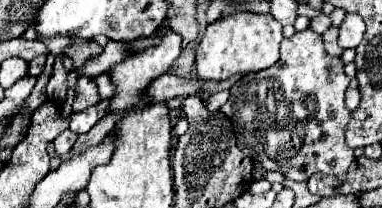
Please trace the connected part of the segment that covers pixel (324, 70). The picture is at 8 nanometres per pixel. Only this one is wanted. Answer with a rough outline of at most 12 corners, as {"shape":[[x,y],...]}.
{"shape":[[296,32],[222,112],[238,148],[306,182],[346,178],[350,78]]}

